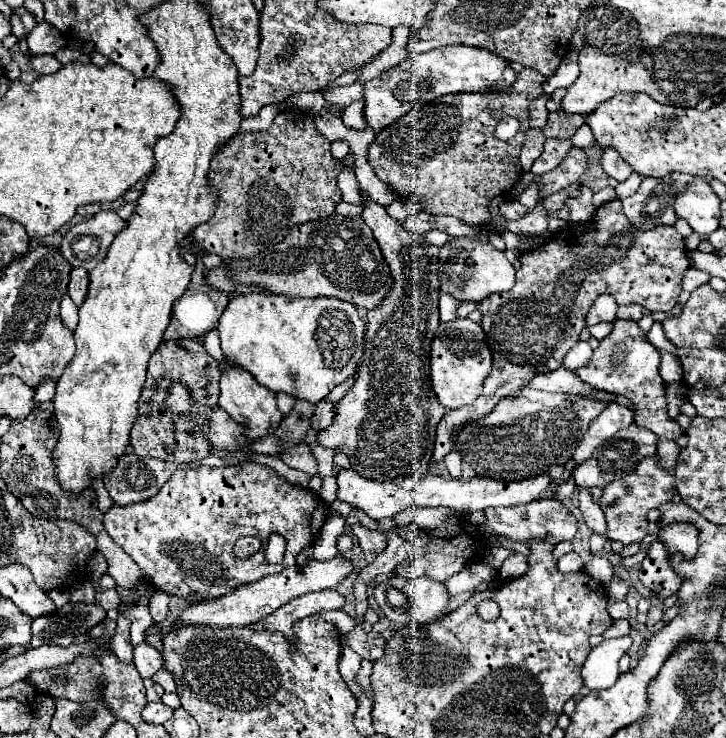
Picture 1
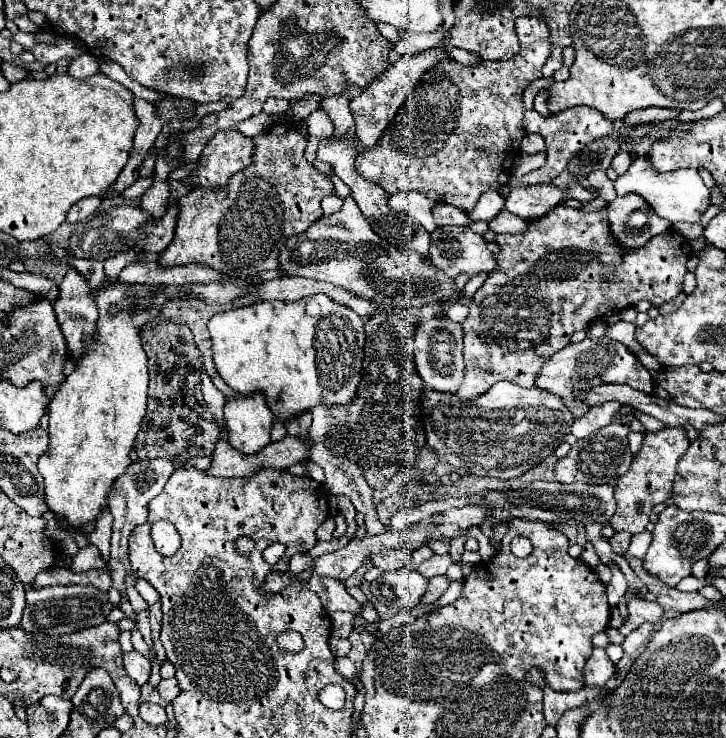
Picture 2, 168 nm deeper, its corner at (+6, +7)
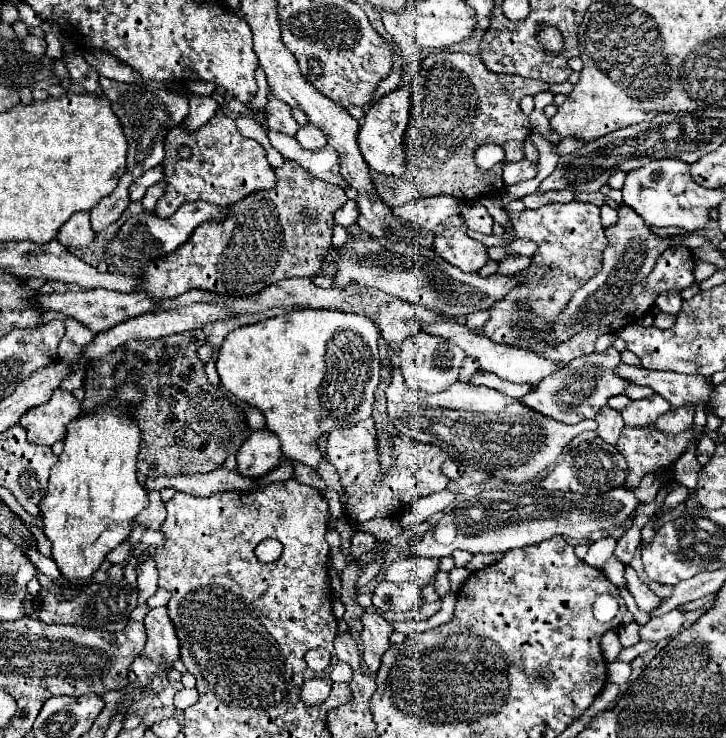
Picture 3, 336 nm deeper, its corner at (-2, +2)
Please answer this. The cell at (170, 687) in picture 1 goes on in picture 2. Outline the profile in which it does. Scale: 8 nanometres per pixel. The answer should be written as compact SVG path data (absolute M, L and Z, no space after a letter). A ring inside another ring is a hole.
M162 679L160 685L158 685L156 689L158 689L160 697L162 697L164 701L168 701L168 703L180 693L180 689L178 689L178 681L176 681L176 679Z

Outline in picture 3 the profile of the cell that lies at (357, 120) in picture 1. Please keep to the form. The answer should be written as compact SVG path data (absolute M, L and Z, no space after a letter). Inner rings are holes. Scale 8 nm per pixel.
M372 238L348 242L344 248L334 252L334 260L338 262L338 272L334 276L338 288L350 284L378 288L398 296L400 300L416 302L434 310L444 310L446 314L456 314L458 318L466 318L468 314L478 310L488 310L512 288L522 284L520 276L492 274L488 278L482 278L480 274L466 274L462 270L456 270L456 266L444 262L434 254L434 250L406 242L396 242L396 246L392 246L392 242L372 242Z

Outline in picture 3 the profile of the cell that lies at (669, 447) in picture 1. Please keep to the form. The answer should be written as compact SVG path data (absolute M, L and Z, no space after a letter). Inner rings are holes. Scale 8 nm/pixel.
M658 394L650 396L650 398L642 398L642 400L634 400L630 402L624 410L622 410L622 418L628 426L654 426L656 418L660 414L666 414L666 410L670 410L672 406L660 398Z

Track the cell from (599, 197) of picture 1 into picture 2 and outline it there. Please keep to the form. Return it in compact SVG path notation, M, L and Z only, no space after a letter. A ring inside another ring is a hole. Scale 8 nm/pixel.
M638 157L636 161L632 161L630 169L620 175L616 181L616 193L618 195L626 195L626 193L640 193L642 197L646 197L646 201L652 205L652 209L676 223L676 221L688 221L688 223L698 223L700 215L710 207L710 189L704 185L704 181L700 179L696 169L676 169L670 173L656 173L652 169L652 165L648 165L646 157Z

